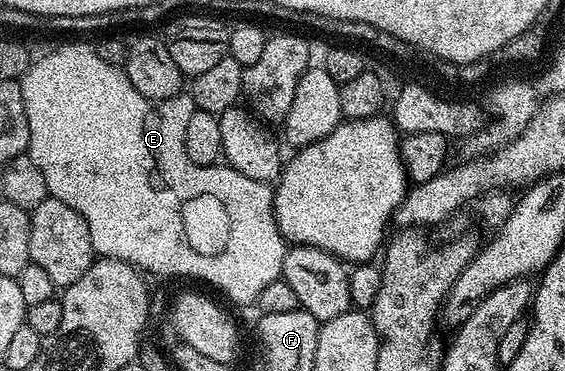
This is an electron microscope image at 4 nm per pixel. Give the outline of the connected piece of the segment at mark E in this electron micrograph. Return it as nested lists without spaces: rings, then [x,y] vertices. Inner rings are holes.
[[[66,43],[48,52],[43,59],[35,58],[20,82],[30,130],[30,159],[44,175],[49,198],[64,201],[68,209],[76,209],[76,213],[84,217],[95,256],[131,263],[143,273],[151,271],[154,275],[187,275],[190,279],[203,279],[219,287],[234,303],[253,304],[260,293],[264,293],[267,285],[272,285],[272,281],[280,278],[288,244],[274,220],[274,192],[271,184],[252,181],[252,177],[244,177],[244,173],[236,173],[236,169],[228,165],[201,167],[192,162],[188,153],[182,155],[186,148],[186,132],[182,130],[182,93],[175,95],[172,101],[144,98],[136,93],[136,89],[132,89],[132,81],[128,81],[125,70],[119,64],[104,61],[104,57],[100,57],[97,50],[86,43]]]

